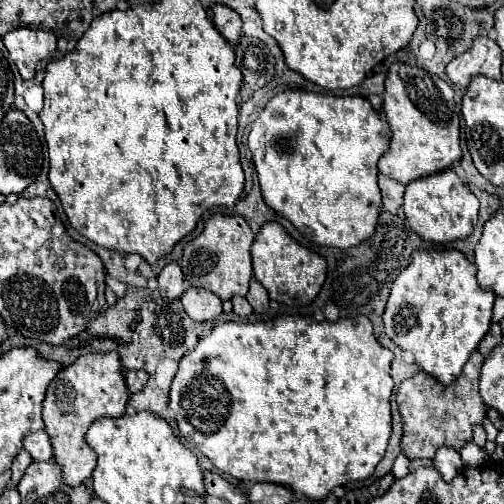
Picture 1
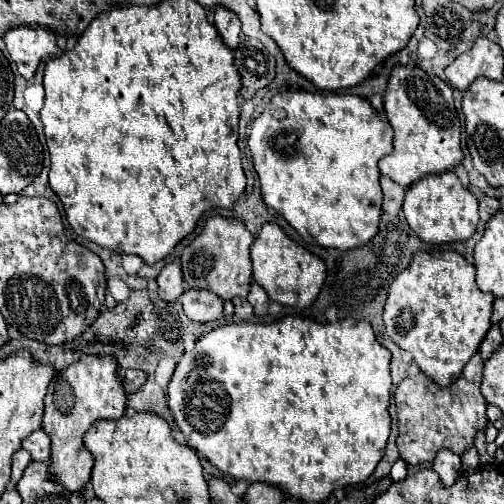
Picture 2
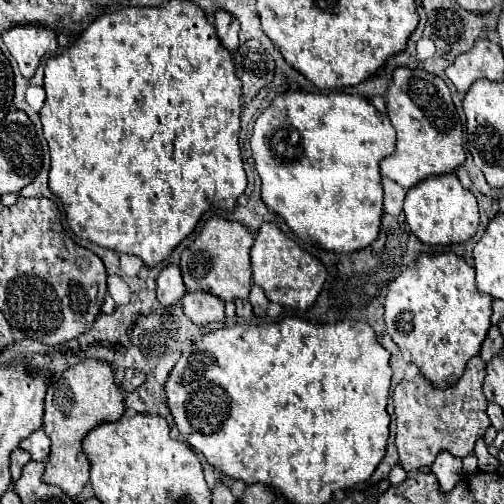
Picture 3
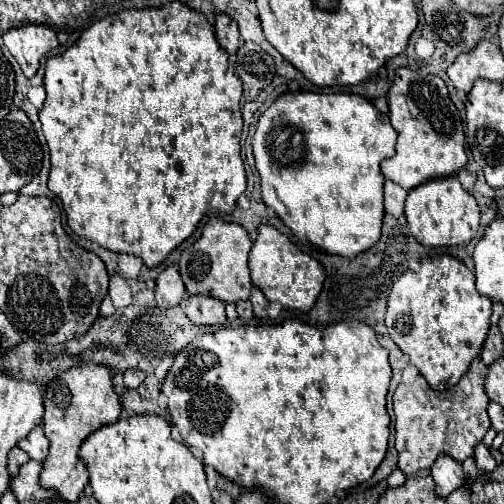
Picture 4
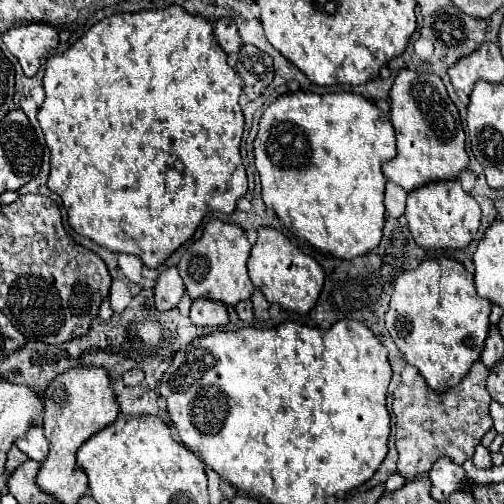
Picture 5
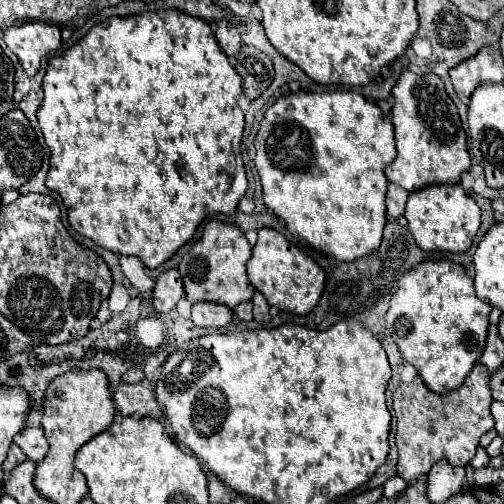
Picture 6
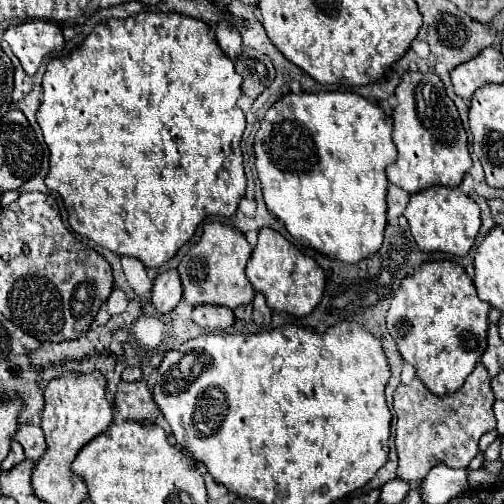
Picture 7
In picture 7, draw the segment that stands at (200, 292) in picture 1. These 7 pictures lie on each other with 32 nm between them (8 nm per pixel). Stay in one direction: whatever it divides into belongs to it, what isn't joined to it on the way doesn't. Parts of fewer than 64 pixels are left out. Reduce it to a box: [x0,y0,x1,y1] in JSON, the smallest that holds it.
[192,304,234,330]

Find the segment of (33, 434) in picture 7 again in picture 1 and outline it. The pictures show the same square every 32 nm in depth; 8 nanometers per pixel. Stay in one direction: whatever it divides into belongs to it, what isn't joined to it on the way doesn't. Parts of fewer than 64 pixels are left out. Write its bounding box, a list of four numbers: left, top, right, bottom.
[24,430,54,462]

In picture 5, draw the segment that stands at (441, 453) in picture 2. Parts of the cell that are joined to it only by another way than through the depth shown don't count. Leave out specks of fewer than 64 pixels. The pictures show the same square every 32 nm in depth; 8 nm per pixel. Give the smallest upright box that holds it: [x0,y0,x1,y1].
[428,458,464,500]

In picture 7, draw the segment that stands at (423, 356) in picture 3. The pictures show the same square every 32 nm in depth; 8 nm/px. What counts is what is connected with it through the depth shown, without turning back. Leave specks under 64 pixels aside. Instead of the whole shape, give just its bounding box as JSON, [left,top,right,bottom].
[386,260,490,394]

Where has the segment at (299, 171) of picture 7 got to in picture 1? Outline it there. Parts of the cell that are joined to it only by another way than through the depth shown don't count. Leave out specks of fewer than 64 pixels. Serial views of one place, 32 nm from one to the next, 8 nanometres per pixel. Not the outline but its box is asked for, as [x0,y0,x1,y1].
[248,90,390,248]

